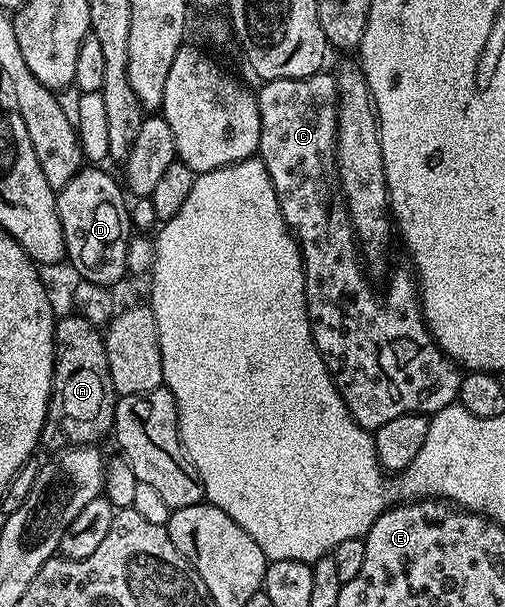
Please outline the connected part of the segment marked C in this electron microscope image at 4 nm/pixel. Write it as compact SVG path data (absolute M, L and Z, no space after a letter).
M322 71L303 79L266 81L260 87L262 89L257 89L255 93L261 120L257 153L259 160L265 164L271 175L271 183L279 199L281 214L301 252L301 267L305 271L305 302L309 312L309 332L316 356L320 364L321 361L325 364L324 372L336 396L338 393L342 403L349 408L348 416L362 430L374 431L383 423L388 423L401 415L408 413L432 415L443 407L454 404L458 400L463 373L458 362L441 352L437 341L425 325L414 274L408 268L405 268L406 270L394 268L387 277L389 286L385 289L385 298L376 297L372 287L369 286L370 278L358 261L357 238L353 235L349 214L340 204L333 205L329 177L331 181L330 170L335 165L337 144L336 76L332 72Z

